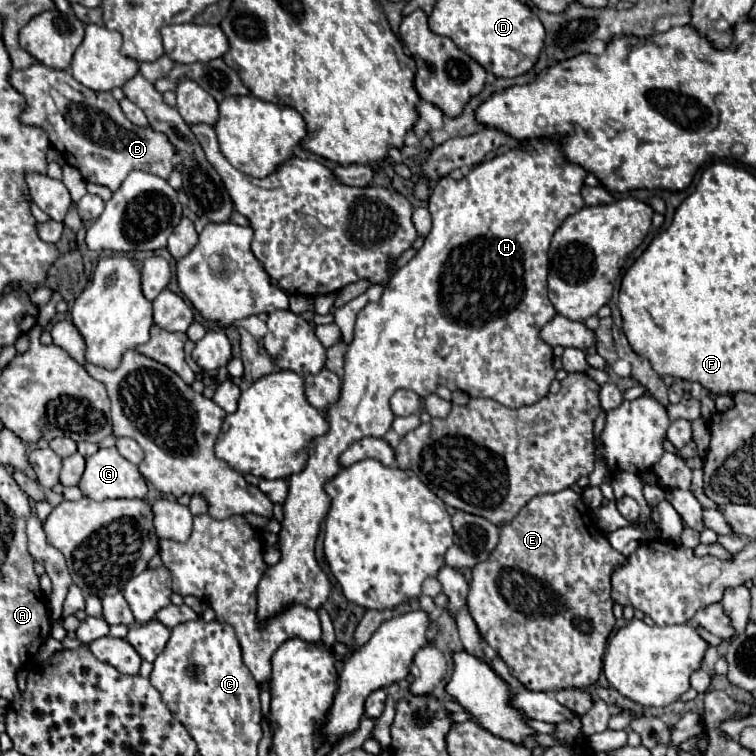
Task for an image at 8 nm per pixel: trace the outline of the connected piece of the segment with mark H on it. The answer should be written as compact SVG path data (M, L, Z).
M549 142L533 144L523 150L509 150L485 160L461 180L445 176L437 182L429 198L433 228L415 258L393 272L381 300L377 304L367 304L357 314L355 336L345 352L341 394L325 412L329 432L309 442L305 470L289 478L289 496L283 504L285 520L279 532L281 560L269 566L257 590L257 614L261 620L285 610L293 602L317 610L329 598L327 574L313 552L321 520L331 504L331 498L323 490L323 482L341 470L339 456L353 442L365 436L385 436L395 420L389 406L389 398L395 390L413 388L425 398L433 394L441 382L449 390L461 390L471 398L491 398L507 408L531 406L549 392L549 384L555 378L553 348L539 336L539 330L557 316L547 298L547 254L555 230L565 218L585 206L581 200L585 174L581 166L563 158L557 142Z

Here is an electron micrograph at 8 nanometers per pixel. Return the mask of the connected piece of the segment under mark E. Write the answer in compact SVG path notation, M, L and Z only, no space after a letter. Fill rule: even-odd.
M571 488L555 492L555 494L541 494L531 498L531 502L527 502L527 506L523 506L523 510L505 526L499 528L501 540L497 544L497 548L489 554L489 558L485 562L479 562L477 566L473 566L473 576L471 576L471 584L469 584L469 596L467 596L467 608L469 614L473 616L481 636L487 640L489 646L493 646L501 658L505 660L511 676L515 676L527 690L531 692L559 692L559 690L567 690L567 688L585 688L597 682L601 668L603 668L603 654L607 648L607 640L615 628L615 616L613 616L613 602L611 602L611 570L615 570L615 566L619 566L619 562L625 560L625 556L621 556L619 552L611 550L605 534L597 528L597 524L593 522L591 516L591 508L583 502L583 496L573 492Z

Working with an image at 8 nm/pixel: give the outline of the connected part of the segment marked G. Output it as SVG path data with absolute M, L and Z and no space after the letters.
M99 448L97 454L87 458L79 490L91 500L147 498L145 478L135 464L117 452L117 448Z

